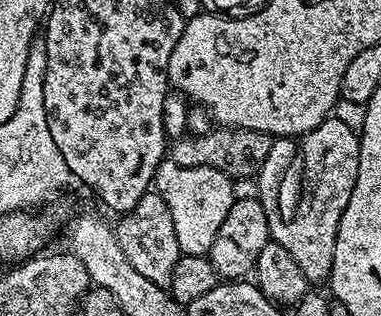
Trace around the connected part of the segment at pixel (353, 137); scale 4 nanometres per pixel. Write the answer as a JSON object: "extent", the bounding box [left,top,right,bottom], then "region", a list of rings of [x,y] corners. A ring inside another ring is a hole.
{"extent":[257,116,360,283],"region":[[[328,116],[317,128],[313,128],[304,134],[296,134],[293,138],[275,138],[269,148],[269,156],[265,156],[265,164],[259,169],[257,181],[259,183],[258,200],[265,208],[265,220],[269,220],[269,232],[271,241],[281,244],[297,260],[301,272],[305,272],[308,283],[326,283],[331,276],[333,268],[333,248],[337,248],[337,228],[341,224],[341,216],[345,216],[345,204],[349,204],[349,196],[353,196],[353,184],[357,184],[357,168],[359,167],[359,139],[360,135],[350,128],[350,121]]]}

